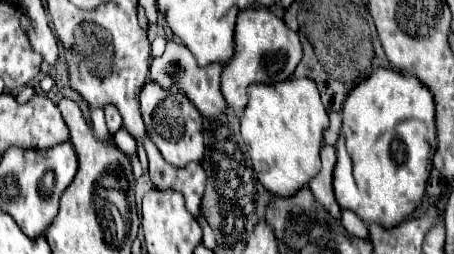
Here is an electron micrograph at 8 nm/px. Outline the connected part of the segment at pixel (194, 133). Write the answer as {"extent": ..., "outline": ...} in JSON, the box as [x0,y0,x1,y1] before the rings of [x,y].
{"extent":[140,82,204,168],"outline":[[[148,82],[140,96],[140,112],[144,118],[148,138],[158,146],[162,156],[176,168],[184,168],[190,162],[200,162],[204,156],[204,138],[202,138],[202,116],[200,112],[184,98],[184,94],[172,94]]]}

